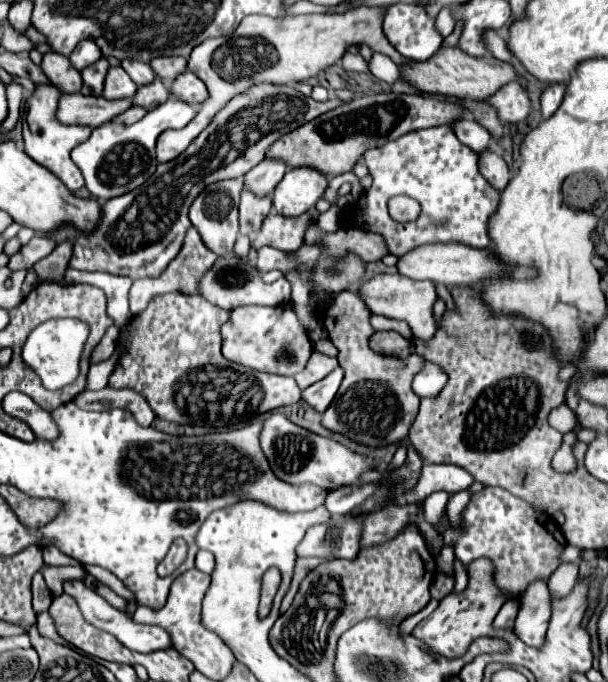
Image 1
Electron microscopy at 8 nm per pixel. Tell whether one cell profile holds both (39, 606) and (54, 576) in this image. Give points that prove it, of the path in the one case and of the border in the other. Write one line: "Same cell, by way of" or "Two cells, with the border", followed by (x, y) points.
Two cells, with the border (41, 572), (43, 578), (45, 579), (46, 585), (49, 587), (49, 590), (51, 591), (52, 597)

